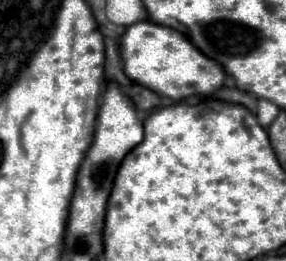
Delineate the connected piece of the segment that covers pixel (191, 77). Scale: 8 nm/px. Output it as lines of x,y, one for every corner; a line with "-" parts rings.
141,21
125,29
125,33
121,35
119,53
121,53
125,75
131,81
155,91
159,97
169,97
175,101
181,101
193,95
209,97
225,81
223,67
213,59
207,59
179,31
171,27
161,27
149,21

